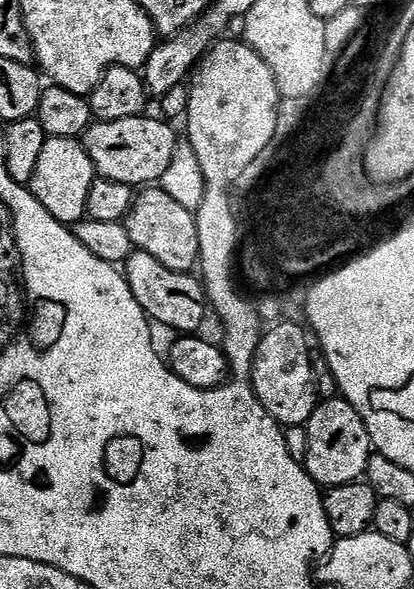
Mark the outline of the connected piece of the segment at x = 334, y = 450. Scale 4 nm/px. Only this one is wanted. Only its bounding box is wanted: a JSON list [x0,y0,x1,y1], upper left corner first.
[303,399,374,489]

